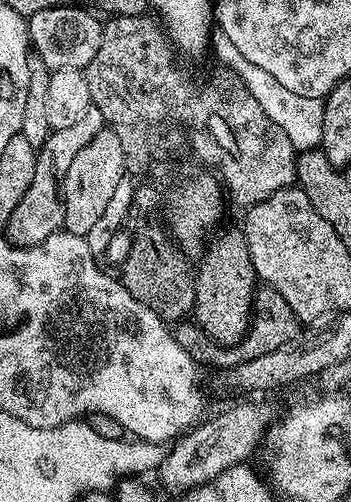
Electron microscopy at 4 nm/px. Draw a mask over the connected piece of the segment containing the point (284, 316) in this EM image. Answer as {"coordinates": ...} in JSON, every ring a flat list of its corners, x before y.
{"coordinates":[[261,285,256,288,253,296,249,327,245,330,245,335,241,338,240,343,234,343,232,347,224,347,216,339,211,339,209,334,193,321,178,322,172,328,172,333,175,341,179,341,179,345,183,345,187,357,191,357,194,363,202,366,210,364,213,367,221,367,220,369,228,369,237,367,240,363,255,361,255,357,263,357,263,353,275,353,275,349,279,349,279,345,283,345,283,341,291,341,291,337,295,337,298,330,299,321,291,309,291,305,287,305,287,301,283,301,283,293,279,293,273,287]]}

